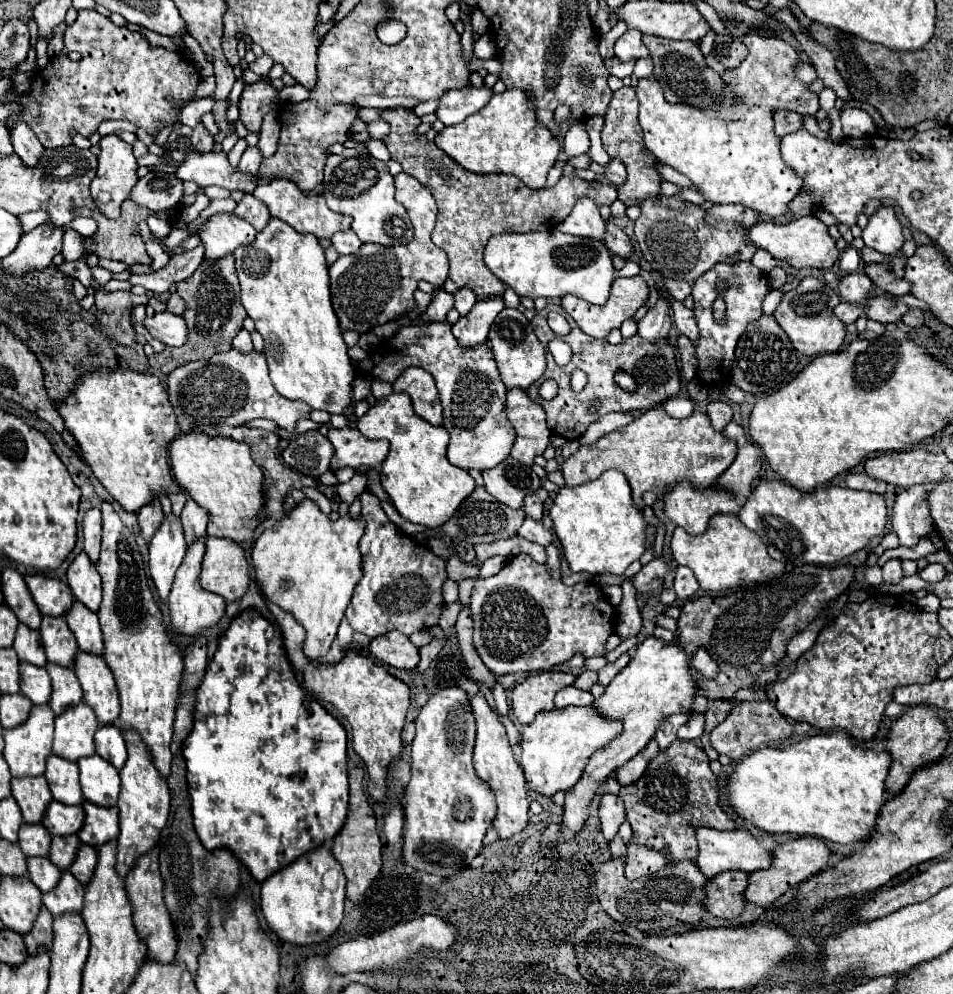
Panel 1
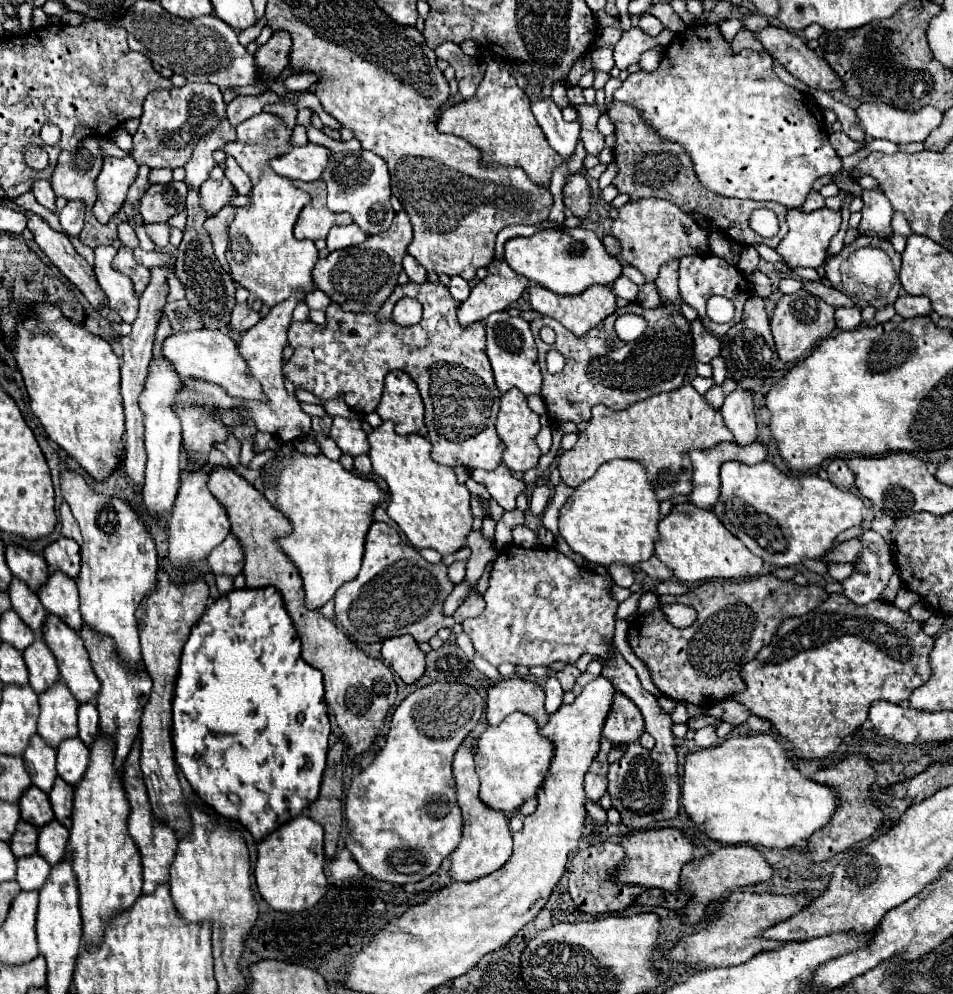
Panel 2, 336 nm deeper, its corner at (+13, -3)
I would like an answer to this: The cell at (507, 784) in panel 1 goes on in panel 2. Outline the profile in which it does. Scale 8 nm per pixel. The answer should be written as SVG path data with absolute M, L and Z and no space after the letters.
M462 744L454 756L454 780L458 790L458 804L464 816L464 832L458 848L450 854L452 866L450 876L456 882L472 882L480 876L488 876L490 872L502 868L512 856L512 832L508 826L508 818L502 810L492 810L482 804L478 796L478 776L474 772L474 754L472 744Z

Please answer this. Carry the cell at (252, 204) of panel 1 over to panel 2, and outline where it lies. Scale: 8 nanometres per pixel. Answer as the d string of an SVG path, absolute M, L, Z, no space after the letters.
M230 156L226 158L226 178L236 186L238 194L244 194L248 196L250 190L252 190L252 182L250 182L250 176L236 164L236 160L232 160Z

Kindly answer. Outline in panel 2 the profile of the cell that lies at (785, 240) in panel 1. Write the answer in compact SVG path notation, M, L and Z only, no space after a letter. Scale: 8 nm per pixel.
M820 208L814 212L802 212L802 210L788 210L786 216L788 222L788 234L784 236L784 240L776 246L776 252L782 256L784 264L790 268L820 268L826 262L826 254L828 254L828 244L832 240L832 236L838 232L840 228L840 212L834 212L830 208Z

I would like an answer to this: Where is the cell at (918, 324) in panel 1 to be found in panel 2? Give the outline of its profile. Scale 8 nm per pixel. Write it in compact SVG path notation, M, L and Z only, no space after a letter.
M900 296L894 302L894 310L902 316L902 318L916 318L916 316L926 316L930 314L930 300L924 296Z

